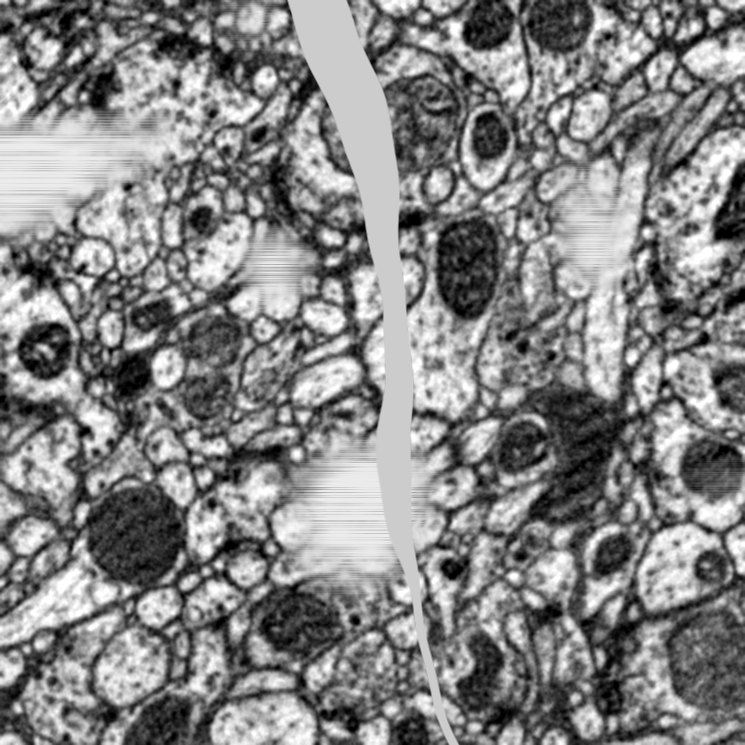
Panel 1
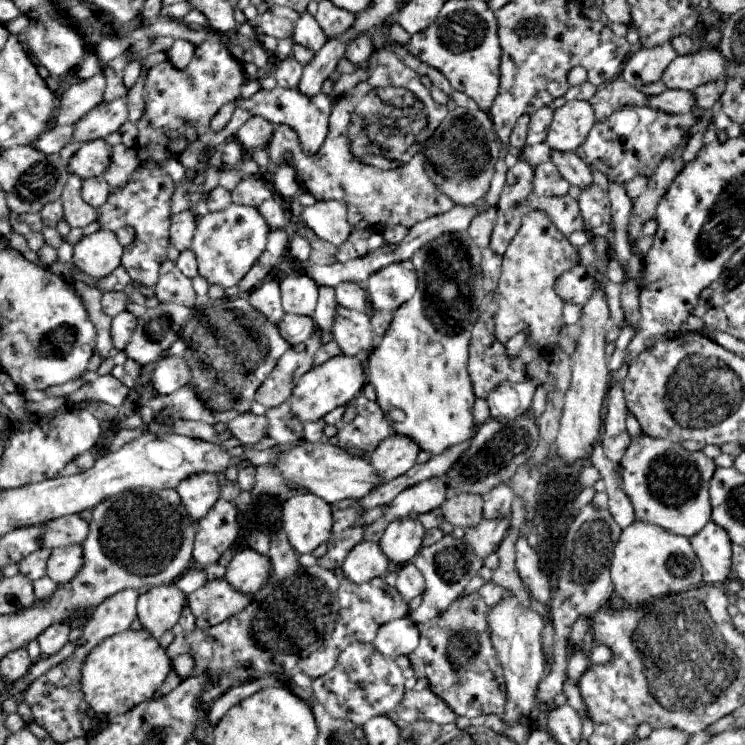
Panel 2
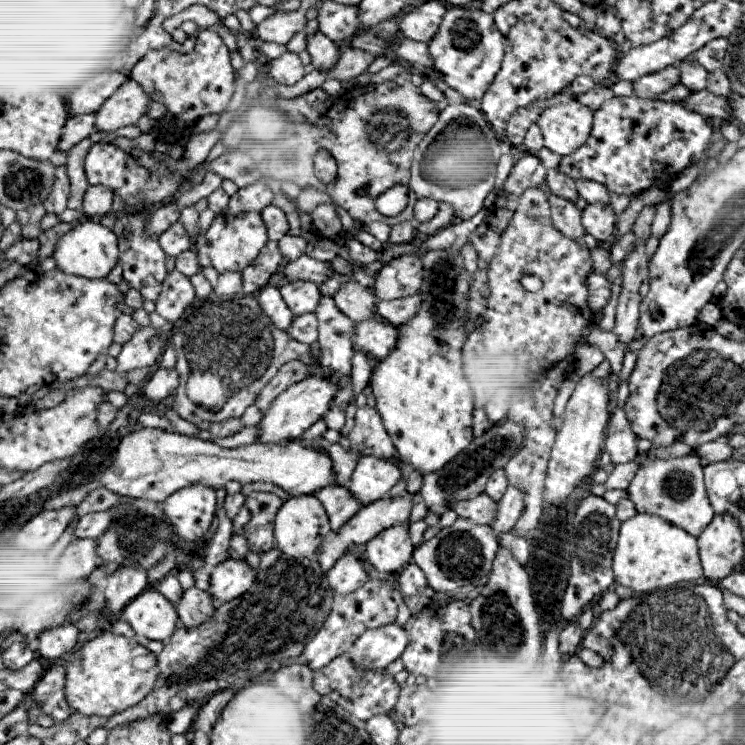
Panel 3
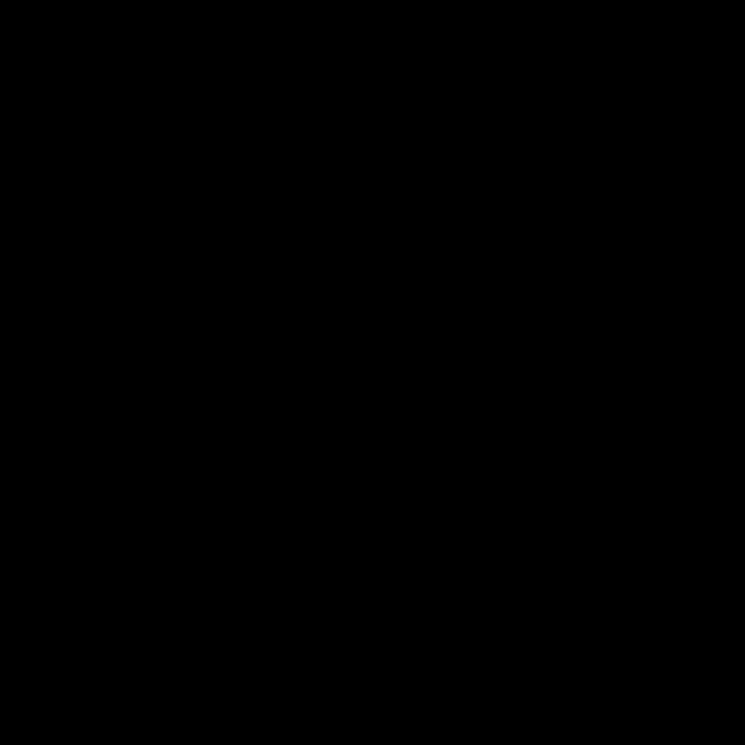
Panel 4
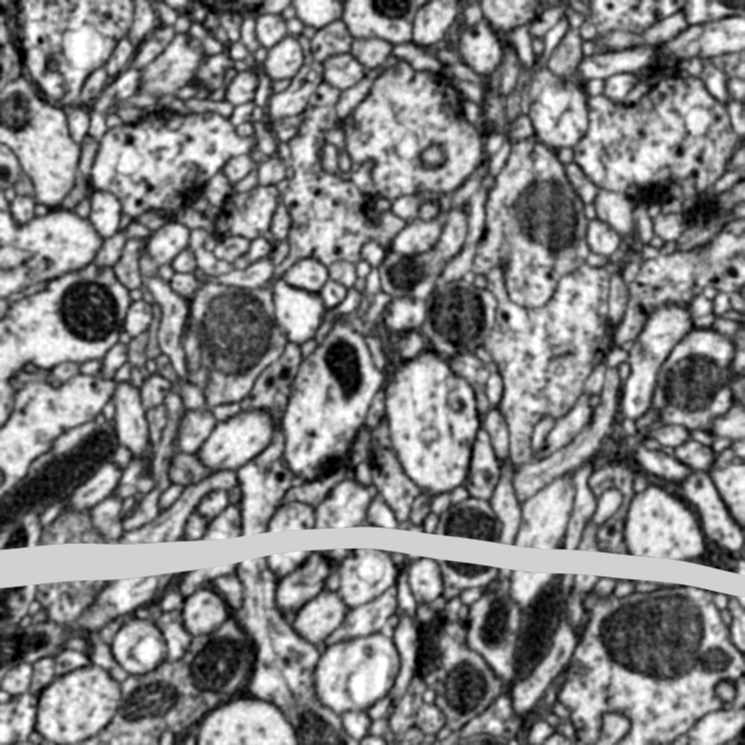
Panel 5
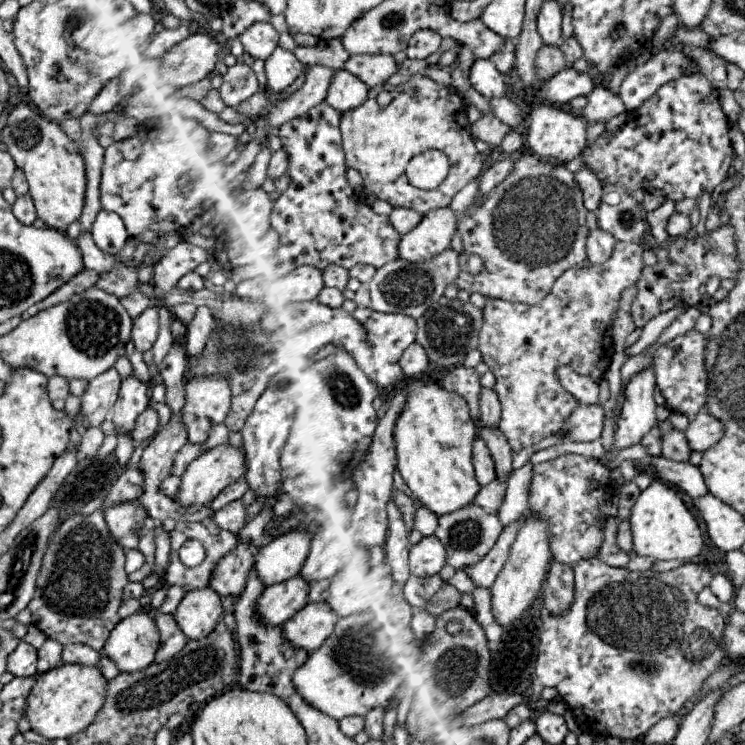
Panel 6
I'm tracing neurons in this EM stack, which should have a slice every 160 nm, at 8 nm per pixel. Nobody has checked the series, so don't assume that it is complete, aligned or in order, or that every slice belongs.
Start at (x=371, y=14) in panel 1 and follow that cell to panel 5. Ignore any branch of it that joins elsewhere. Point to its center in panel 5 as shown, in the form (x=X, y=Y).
(x=385, y=9)

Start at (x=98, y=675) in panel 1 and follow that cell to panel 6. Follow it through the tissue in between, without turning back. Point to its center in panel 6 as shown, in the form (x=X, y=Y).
(x=64, y=701)

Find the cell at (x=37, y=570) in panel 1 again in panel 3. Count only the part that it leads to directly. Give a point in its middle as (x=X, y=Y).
(x=78, y=560)

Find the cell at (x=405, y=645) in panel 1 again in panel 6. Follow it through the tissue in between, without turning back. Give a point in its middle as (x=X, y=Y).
(x=358, y=668)

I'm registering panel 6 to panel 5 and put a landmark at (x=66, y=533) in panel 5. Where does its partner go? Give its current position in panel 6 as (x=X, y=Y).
(x=70, y=558)

